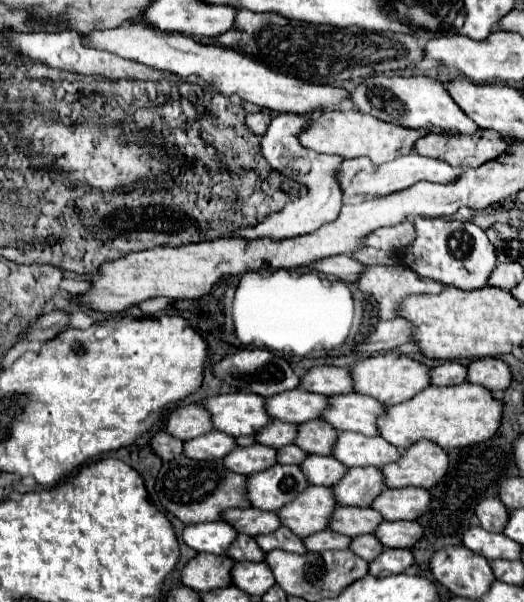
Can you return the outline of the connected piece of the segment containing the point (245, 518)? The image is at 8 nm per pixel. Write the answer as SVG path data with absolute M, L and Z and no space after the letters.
M228 509L222 517L224 521L228 521L230 525L234 525L234 529L238 529L238 533L246 533L250 537L258 537L258 535L266 535L266 533L274 533L274 529L278 529L280 517L272 511L260 511L260 509Z

